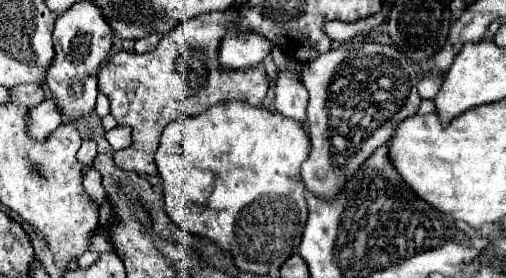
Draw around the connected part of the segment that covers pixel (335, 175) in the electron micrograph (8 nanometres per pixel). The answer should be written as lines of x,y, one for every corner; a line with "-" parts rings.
349,40
339,44
339,48
305,62
301,78
309,90
307,128
313,144
309,158
301,164
301,178
309,194
315,198
325,198
325,202
335,202
335,198
345,192
347,182
357,174
359,166
363,166
363,162
367,162
379,146
391,140
395,126
417,112
421,102
417,94
417,72
395,46
369,40

